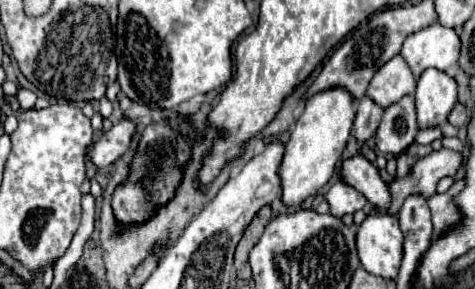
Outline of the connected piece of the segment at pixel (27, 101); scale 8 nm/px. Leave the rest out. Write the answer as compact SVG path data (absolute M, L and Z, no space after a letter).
M21 89L17 93L17 101L19 101L21 109L31 109L35 105L35 99L37 99L37 95L33 91L29 91L29 89Z

